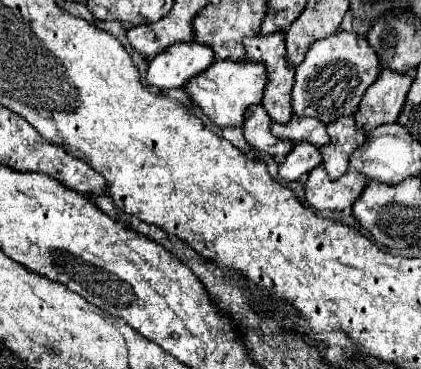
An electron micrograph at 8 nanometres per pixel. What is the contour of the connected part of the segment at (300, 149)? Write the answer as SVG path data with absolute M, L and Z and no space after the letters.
M301 142L295 144L295 148L287 154L285 162L279 166L279 176L285 180L299 180L319 164L321 164L319 150L309 142Z

